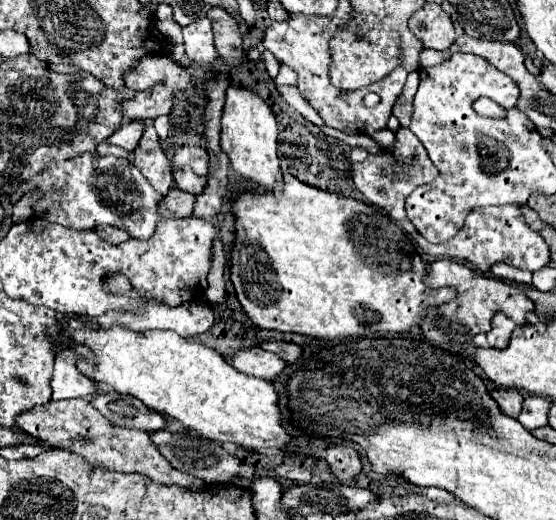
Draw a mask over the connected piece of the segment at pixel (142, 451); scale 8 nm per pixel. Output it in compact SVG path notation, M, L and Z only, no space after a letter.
M64 399L64 401L50 401L48 405L42 405L40 409L30 409L28 413L22 413L16 423L40 437L48 447L54 449L68 449L72 453L78 453L84 457L92 467L116 471L116 473L138 473L148 477L150 481L158 485L178 485L182 489L202 489L204 481L198 477L192 477L190 473L180 473L174 469L164 455L156 449L156 445L150 439L150 433L138 431L138 429L120 429L114 427L88 399Z

